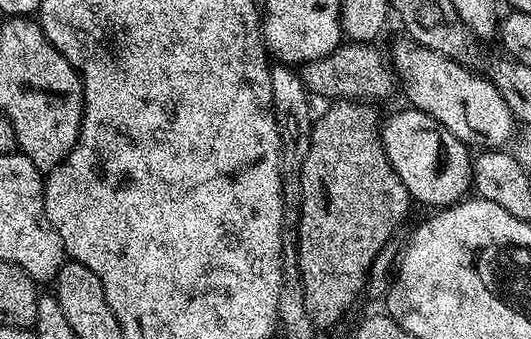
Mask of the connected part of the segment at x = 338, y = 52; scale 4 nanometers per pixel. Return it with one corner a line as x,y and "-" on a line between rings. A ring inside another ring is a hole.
349,41
337,46
334,52
322,56
313,62
305,62
298,73
309,95
327,100
376,100
384,98
394,90
394,80
389,65
376,51
377,47
363,42
-
348,45
348,46
347,46

